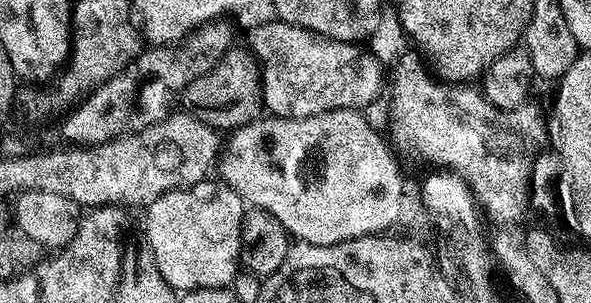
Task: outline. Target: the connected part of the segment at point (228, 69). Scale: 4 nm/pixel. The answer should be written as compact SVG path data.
M243 48L241 49L229 49L213 69L206 71L206 75L194 79L194 83L187 85L182 94L183 108L217 131L241 129L243 125L257 120L262 113L258 65Z

